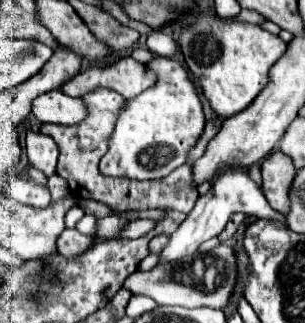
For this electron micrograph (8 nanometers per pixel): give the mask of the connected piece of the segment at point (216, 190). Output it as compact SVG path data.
M233 164L233 166L223 168L215 176L213 186L211 186L211 190L205 196L199 196L195 208L189 212L189 216L185 218L185 222L171 234L169 244L163 248L159 262L171 262L171 260L179 260L183 256L195 254L205 240L221 234L221 230L225 228L227 220L235 212L243 212L243 214L249 214L249 216L259 216L263 220L273 220L273 222L285 222L283 214L275 212L269 206L269 202L265 200L261 188L253 182L253 178L249 176L249 172L241 164Z

